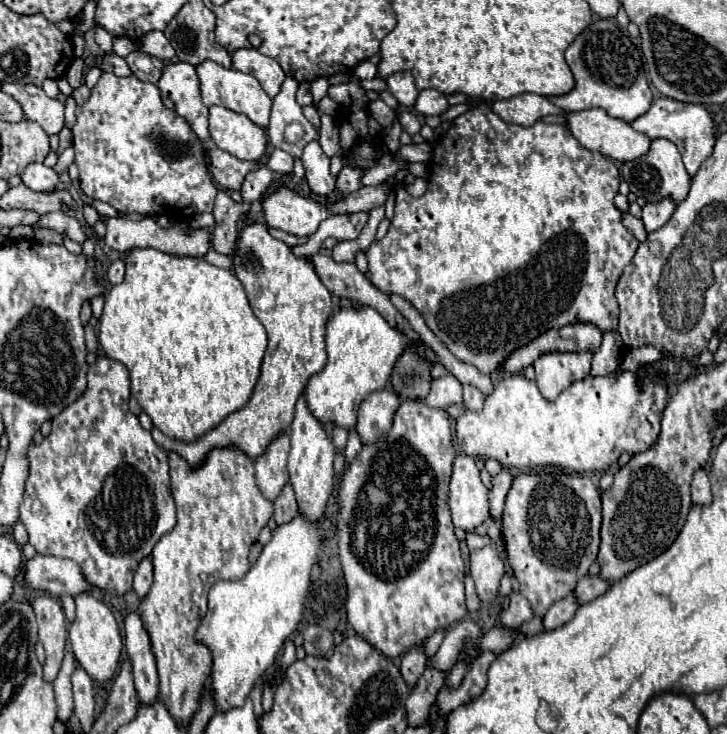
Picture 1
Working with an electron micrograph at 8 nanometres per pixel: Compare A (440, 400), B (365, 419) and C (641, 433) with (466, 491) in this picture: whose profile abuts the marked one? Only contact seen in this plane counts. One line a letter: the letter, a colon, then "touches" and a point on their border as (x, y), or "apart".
A: apart
B: apart
C: touches (467, 454)

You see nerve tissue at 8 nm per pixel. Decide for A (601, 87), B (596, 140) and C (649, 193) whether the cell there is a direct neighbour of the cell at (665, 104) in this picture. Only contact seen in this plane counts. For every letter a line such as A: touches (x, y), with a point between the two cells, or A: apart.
A: touches (644, 112)
B: touches (639, 131)
C: touches (678, 151)

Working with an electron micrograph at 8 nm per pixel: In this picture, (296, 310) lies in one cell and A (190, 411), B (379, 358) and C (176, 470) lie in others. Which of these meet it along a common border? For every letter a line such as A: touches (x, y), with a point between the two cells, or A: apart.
A: touches (256, 380)
B: touches (326, 352)
C: touches (209, 451)

